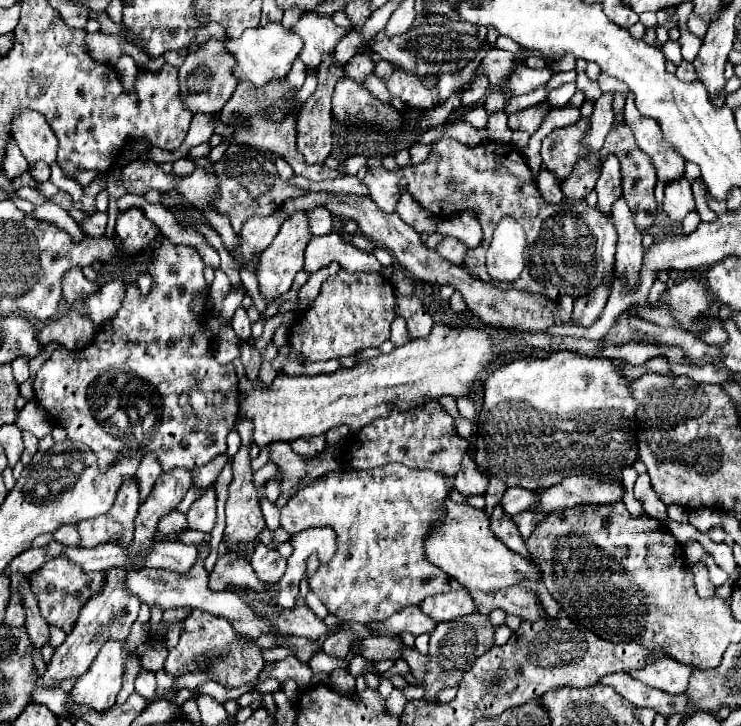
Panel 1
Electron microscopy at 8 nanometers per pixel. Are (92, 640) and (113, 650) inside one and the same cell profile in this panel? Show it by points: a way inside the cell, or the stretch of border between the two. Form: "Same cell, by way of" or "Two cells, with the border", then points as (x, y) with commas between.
Two cells, with the border (76, 678), (80, 678), (80, 675), (89, 671), (104, 643), (107, 643), (110, 639), (126, 640)

